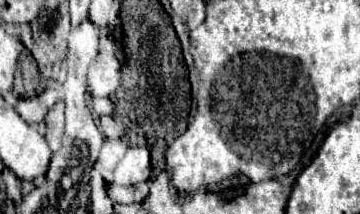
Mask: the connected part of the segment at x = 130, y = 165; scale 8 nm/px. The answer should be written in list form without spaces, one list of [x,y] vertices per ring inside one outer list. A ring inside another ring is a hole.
[[[127,148],[125,156],[121,158],[119,166],[115,168],[115,180],[113,184],[119,186],[131,186],[135,180],[147,180],[151,172],[151,160],[147,148]]]

